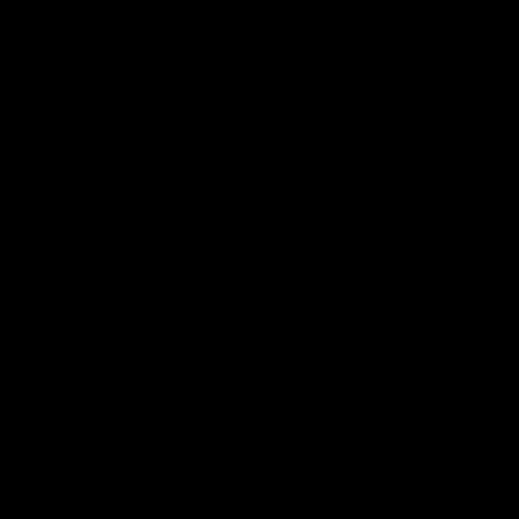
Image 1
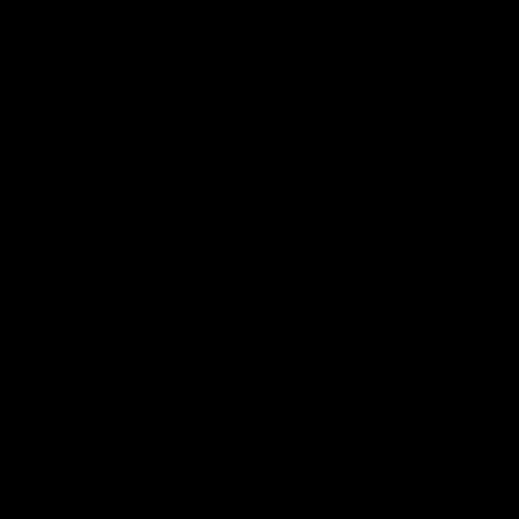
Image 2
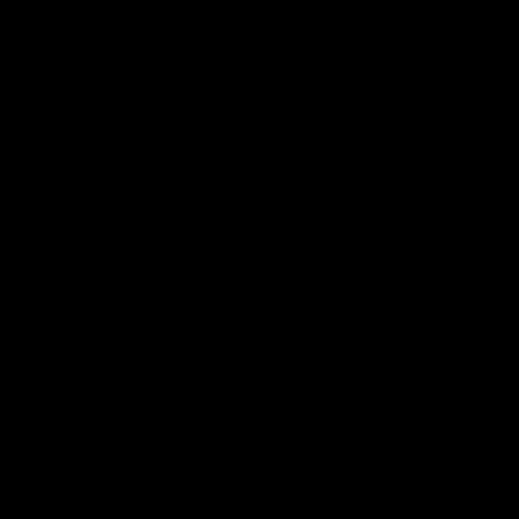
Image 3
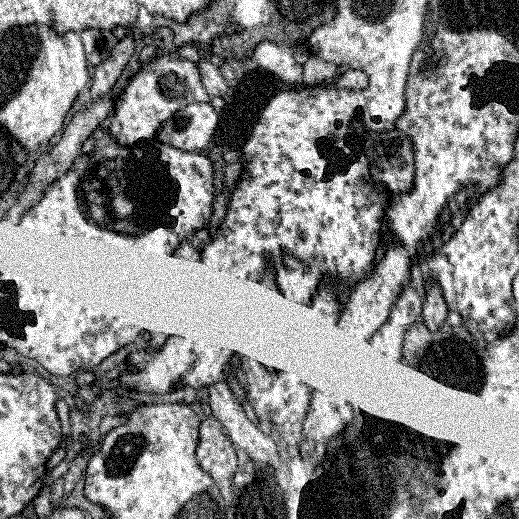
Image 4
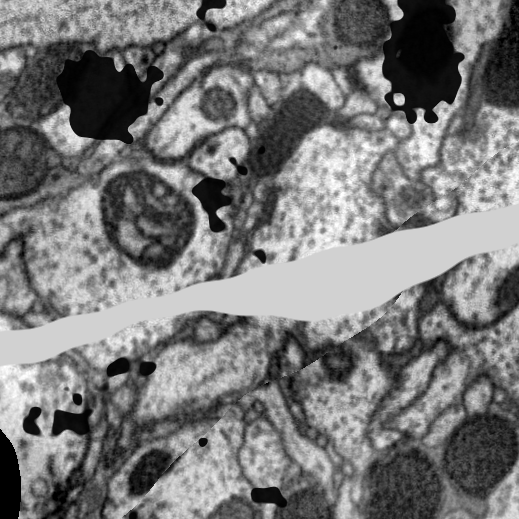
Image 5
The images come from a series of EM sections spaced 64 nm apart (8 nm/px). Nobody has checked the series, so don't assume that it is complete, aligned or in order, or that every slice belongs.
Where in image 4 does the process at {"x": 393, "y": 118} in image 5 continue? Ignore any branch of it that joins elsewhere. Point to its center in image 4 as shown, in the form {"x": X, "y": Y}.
{"x": 354, "y": 80}

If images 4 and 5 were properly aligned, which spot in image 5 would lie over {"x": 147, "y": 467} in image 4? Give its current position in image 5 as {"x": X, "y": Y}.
{"x": 188, "y": 469}

